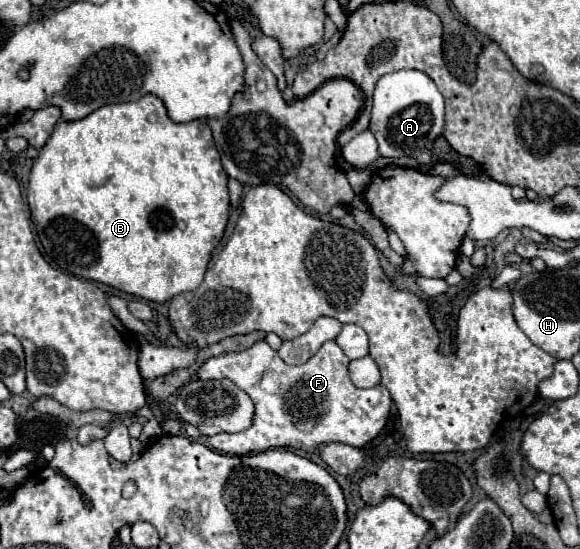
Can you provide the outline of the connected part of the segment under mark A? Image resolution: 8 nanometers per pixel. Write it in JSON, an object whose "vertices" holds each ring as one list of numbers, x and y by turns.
{"vertices":[[395,71,383,75,373,93,373,113,369,129,379,143,379,155,401,159,423,151,443,133,445,101,435,83,423,71]]}

